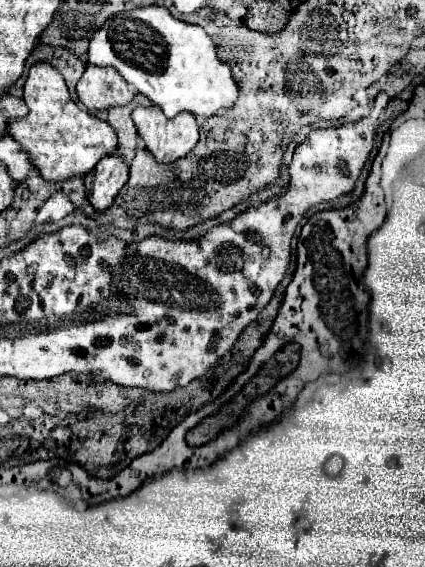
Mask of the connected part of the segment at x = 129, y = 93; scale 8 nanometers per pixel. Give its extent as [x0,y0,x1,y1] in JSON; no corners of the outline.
[76,64,136,110]

